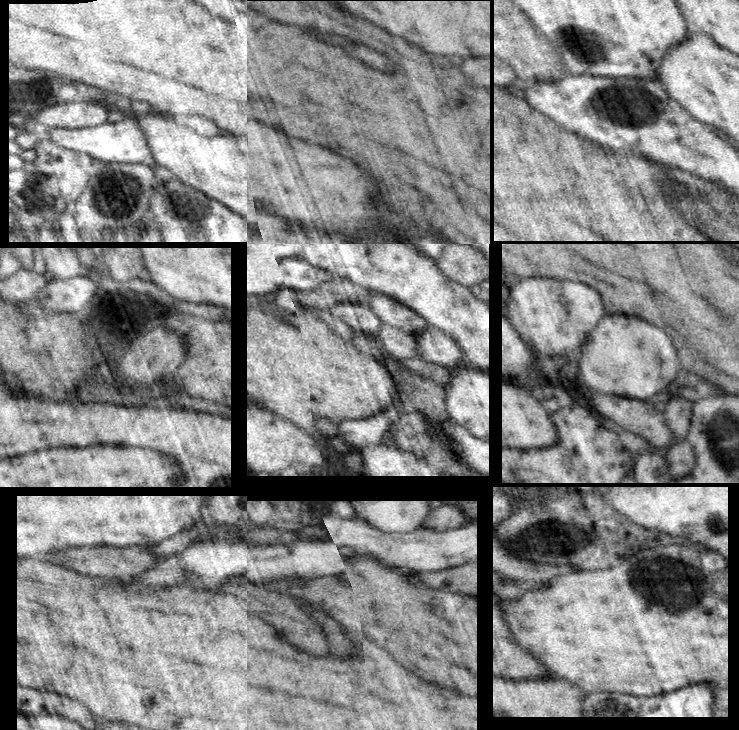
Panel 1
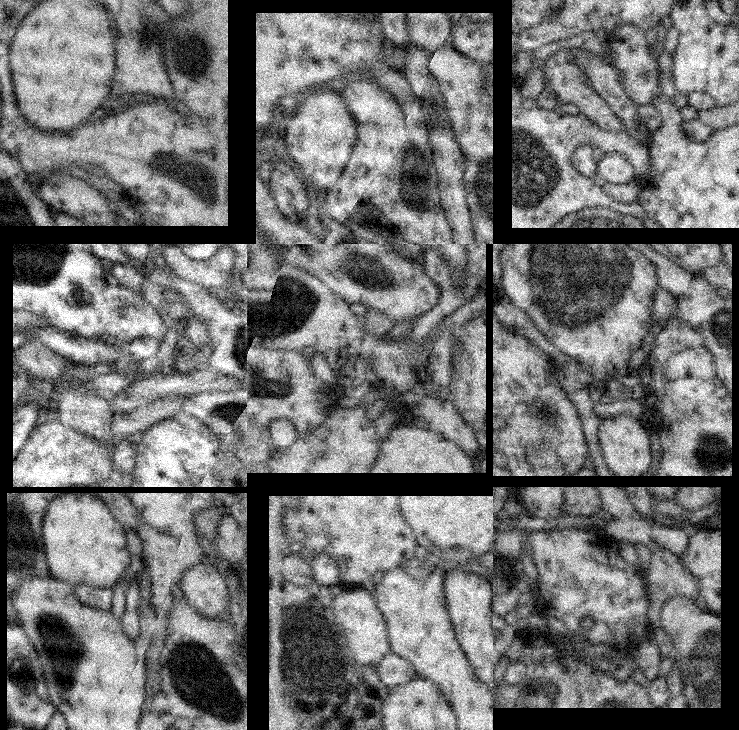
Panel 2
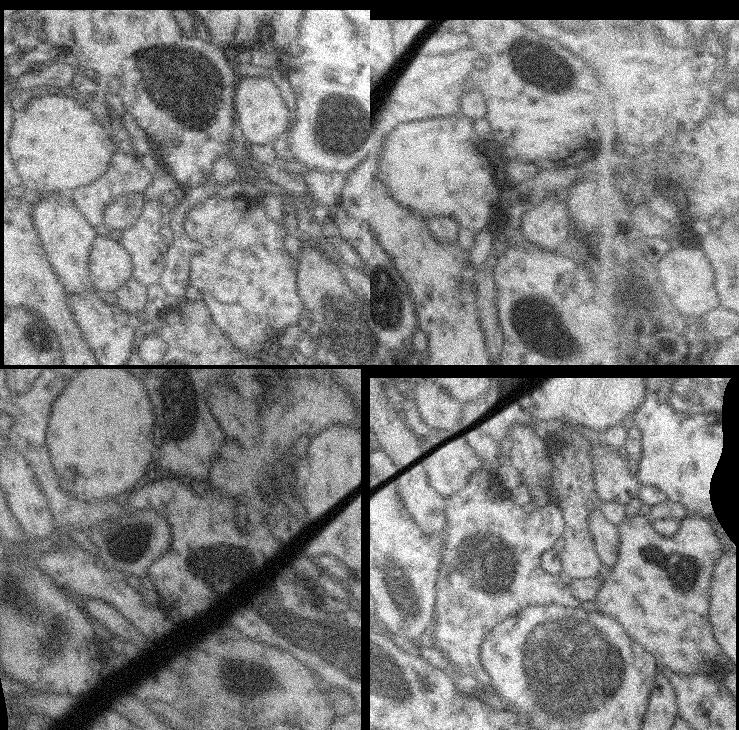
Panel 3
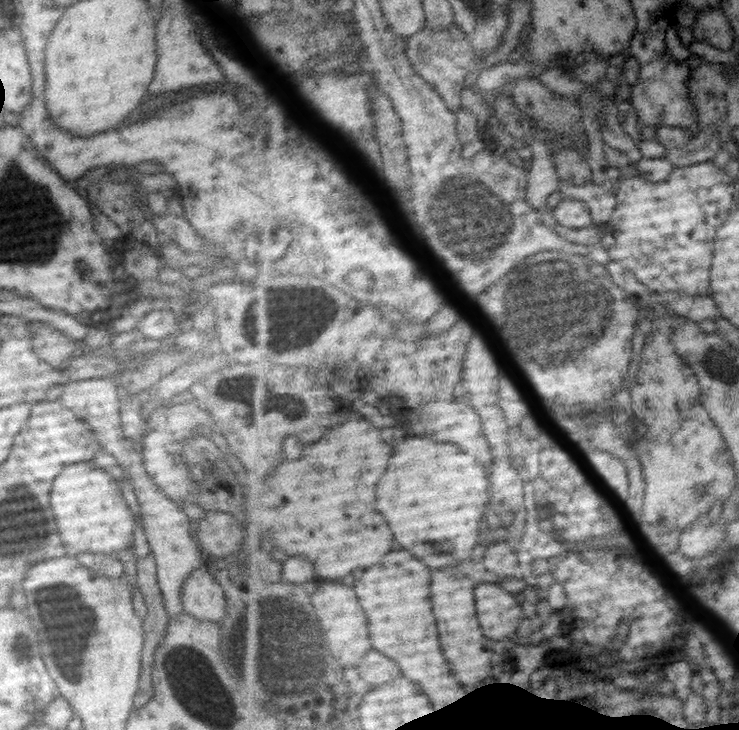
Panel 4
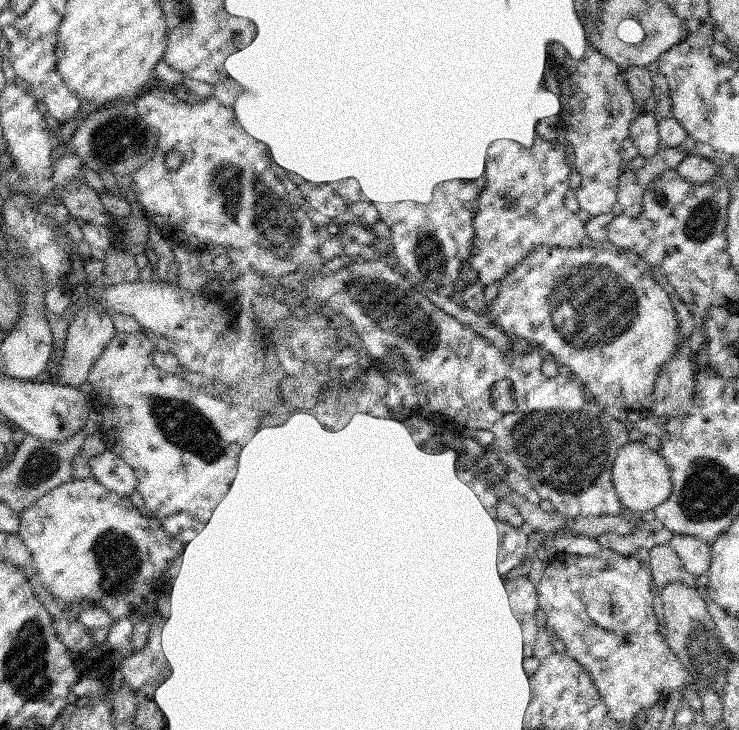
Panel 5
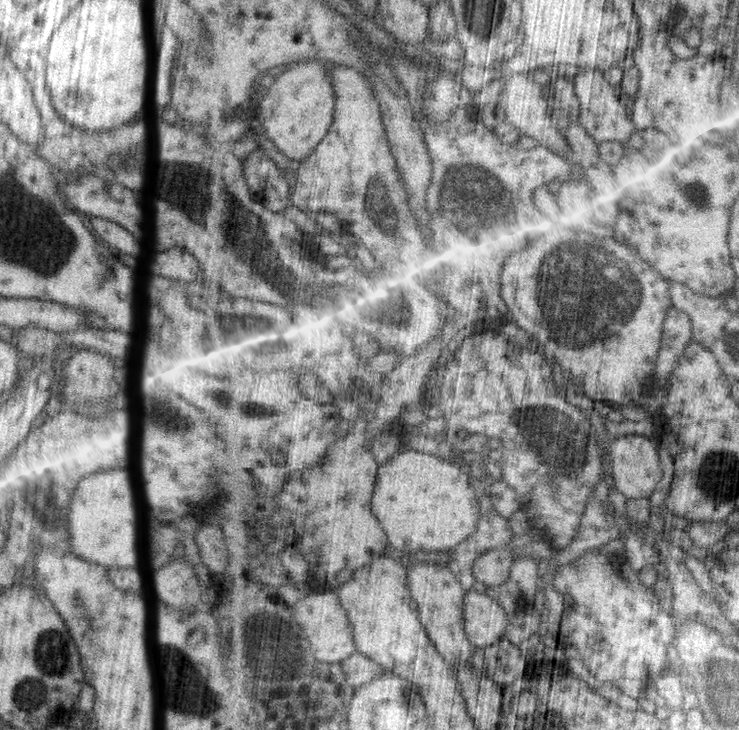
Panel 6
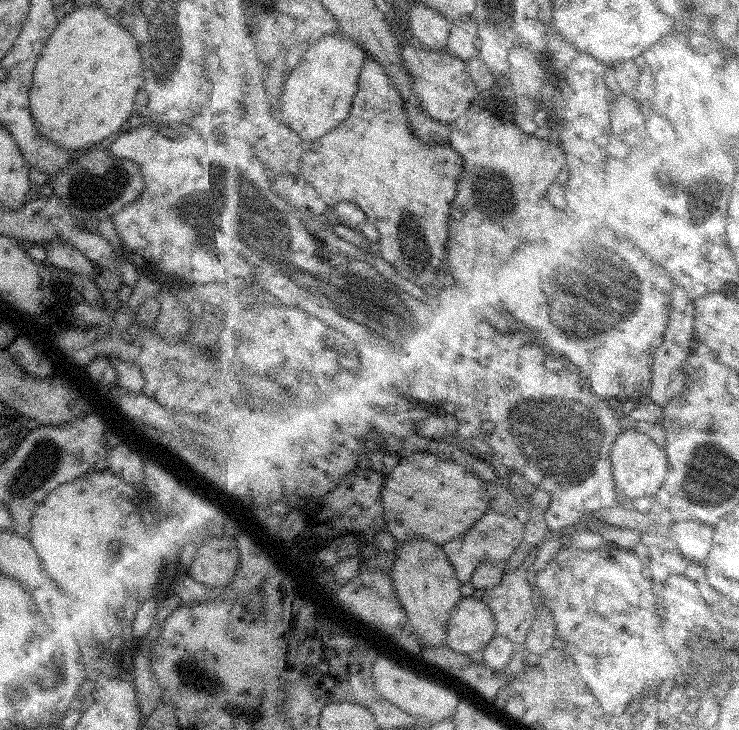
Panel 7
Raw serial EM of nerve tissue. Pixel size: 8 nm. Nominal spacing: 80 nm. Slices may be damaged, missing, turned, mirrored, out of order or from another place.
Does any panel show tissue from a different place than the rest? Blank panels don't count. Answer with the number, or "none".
1

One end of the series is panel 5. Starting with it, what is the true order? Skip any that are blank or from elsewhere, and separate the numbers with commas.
5, 7, 3, 6, 2, 4

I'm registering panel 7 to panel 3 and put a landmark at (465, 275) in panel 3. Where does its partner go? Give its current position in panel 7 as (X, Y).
(132, 631)

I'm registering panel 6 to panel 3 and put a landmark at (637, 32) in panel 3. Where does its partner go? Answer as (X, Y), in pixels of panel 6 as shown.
(270, 384)

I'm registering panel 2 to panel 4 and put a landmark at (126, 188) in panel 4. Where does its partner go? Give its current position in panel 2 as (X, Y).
(87, 194)

